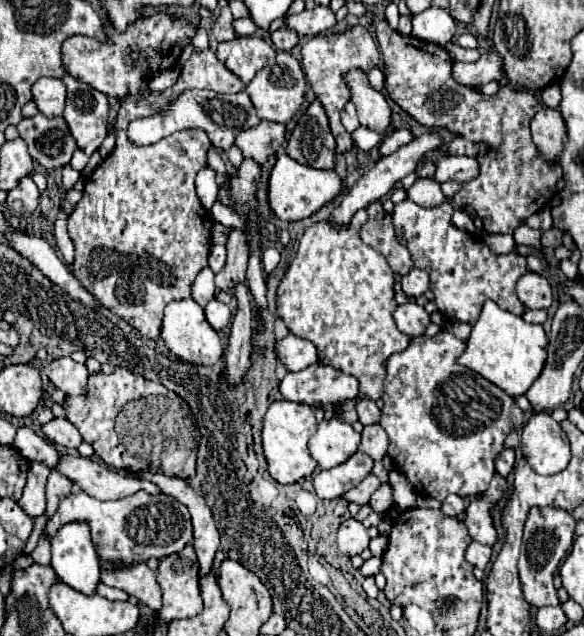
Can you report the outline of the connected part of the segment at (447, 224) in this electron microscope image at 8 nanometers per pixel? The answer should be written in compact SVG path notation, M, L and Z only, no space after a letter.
M404 200L394 206L392 224L398 242L410 252L416 268L422 268L430 276L430 290L436 296L436 306L448 320L460 320L470 326L480 316L480 308L486 300L494 300L502 310L516 316L524 314L524 306L514 294L516 280L526 272L526 258L514 252L492 254L482 238L466 234L452 224L452 204L444 202L434 208L422 208L412 200Z

